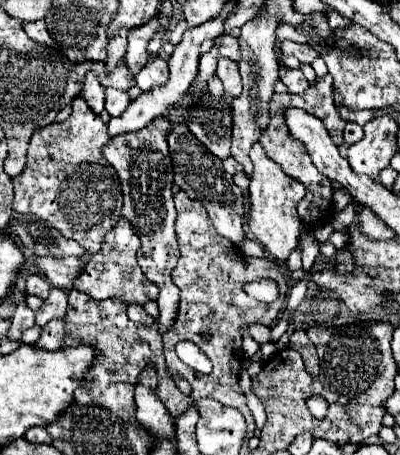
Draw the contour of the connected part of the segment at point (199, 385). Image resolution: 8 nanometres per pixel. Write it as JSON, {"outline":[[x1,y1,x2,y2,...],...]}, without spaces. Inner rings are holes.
{"outline":[[183,191,175,193,175,209,177,209,175,229,177,229,181,257,177,261,177,267,171,271,171,277,173,277,173,283,181,291,181,303,179,303,179,313,177,313,173,327,163,335,167,369,171,375,179,373,181,377,185,377,191,383,191,387,193,387,191,399,197,401,197,399,211,397,215,401,221,401,223,405,239,409,247,423,245,435,253,435,255,419,245,403,245,395,239,385,239,371,241,371,241,363,243,363,241,333,247,331,251,323,263,323,267,327,273,325,275,317,279,315,279,311,283,307,285,293,287,293,285,269,281,269,271,257,263,257,263,259,247,257,241,249,237,249,231,241,221,237,213,229,209,217,205,213,205,207,195,199,189,199],[255,279,275,281,281,295,273,303,261,303,257,299,251,299,243,291,243,285,247,281,255,281],[203,329,211,329,211,341,207,341,207,343,201,339],[179,341,195,343,211,359,213,373,203,375,203,373,193,371,191,367,187,367,175,353,175,345]]}

